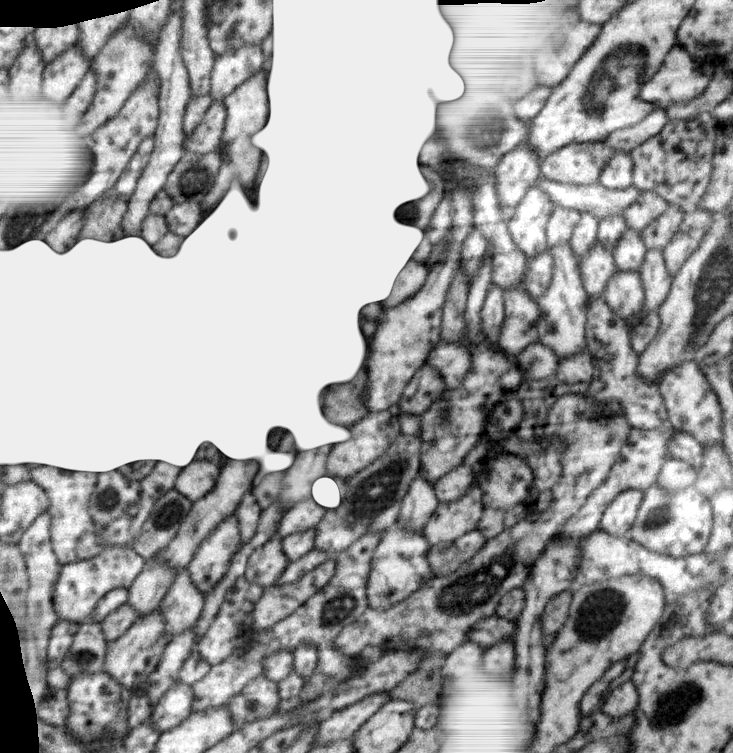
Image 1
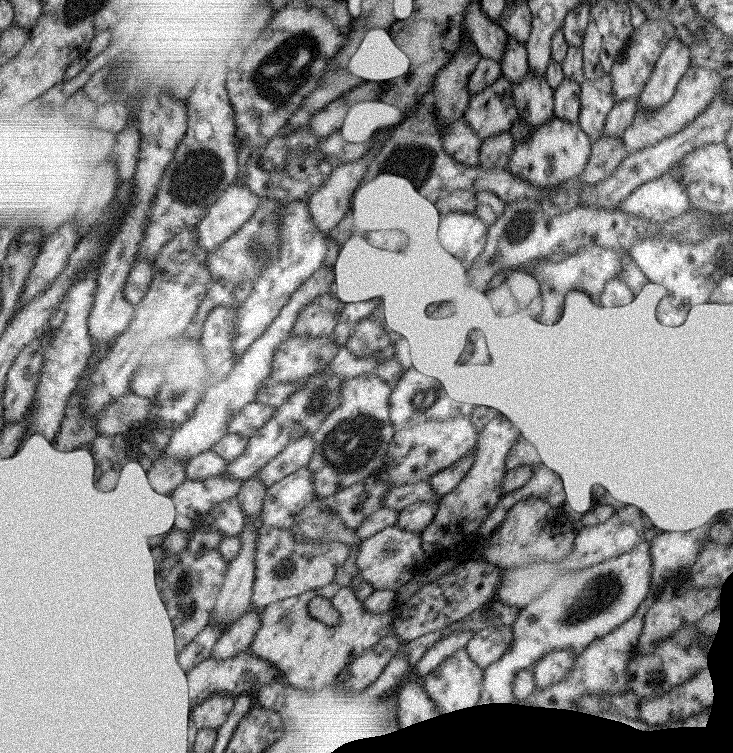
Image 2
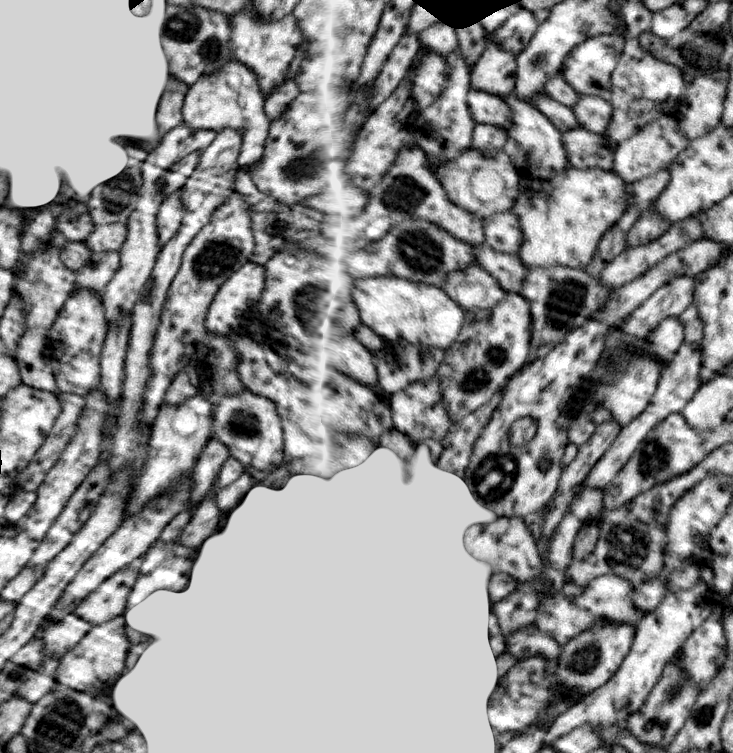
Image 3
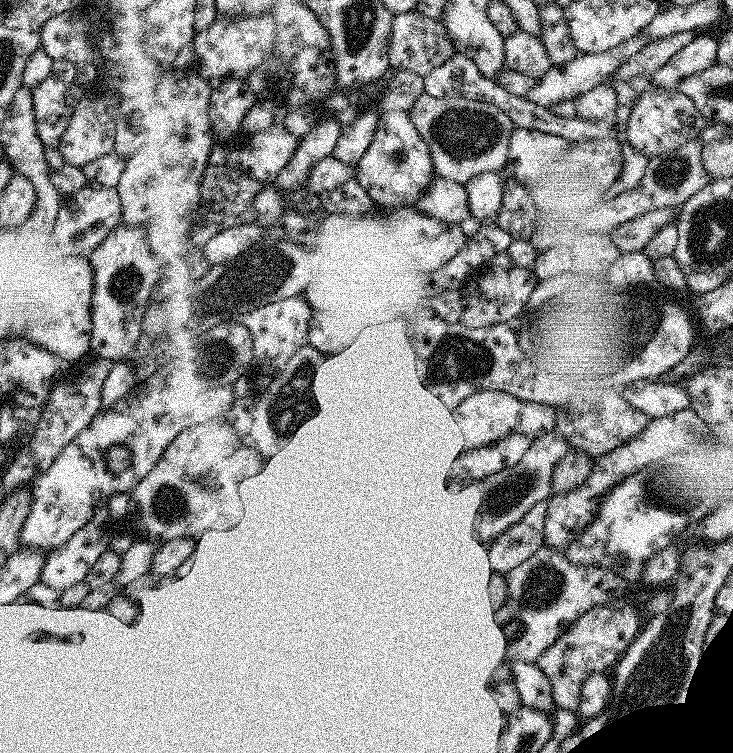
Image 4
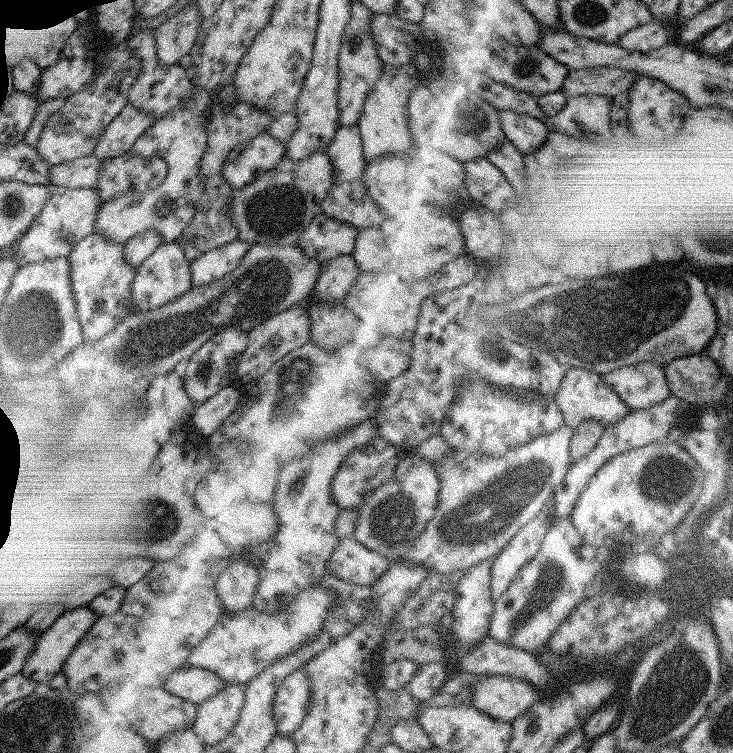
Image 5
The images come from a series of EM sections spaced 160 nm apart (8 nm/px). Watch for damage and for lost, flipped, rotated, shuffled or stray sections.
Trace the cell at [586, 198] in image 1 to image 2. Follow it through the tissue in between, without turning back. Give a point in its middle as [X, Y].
[492, 41]

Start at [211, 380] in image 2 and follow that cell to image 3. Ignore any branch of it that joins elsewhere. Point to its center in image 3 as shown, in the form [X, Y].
[264, 372]

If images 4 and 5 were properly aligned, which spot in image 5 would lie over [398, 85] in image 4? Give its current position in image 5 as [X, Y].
[396, 90]

